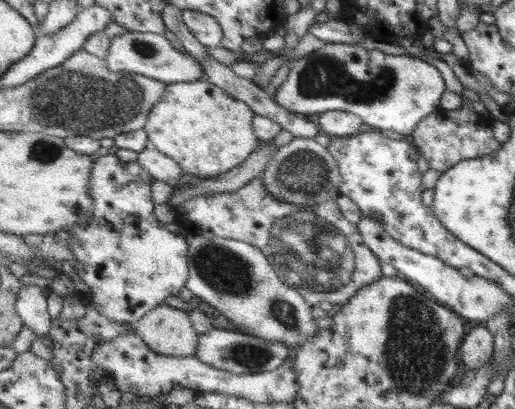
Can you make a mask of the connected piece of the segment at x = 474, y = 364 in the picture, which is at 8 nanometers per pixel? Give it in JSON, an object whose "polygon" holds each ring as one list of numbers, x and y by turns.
{"polygon":[[471,325,460,345,459,360,466,366,467,371,481,369,494,357,495,345,493,332,487,325]]}

